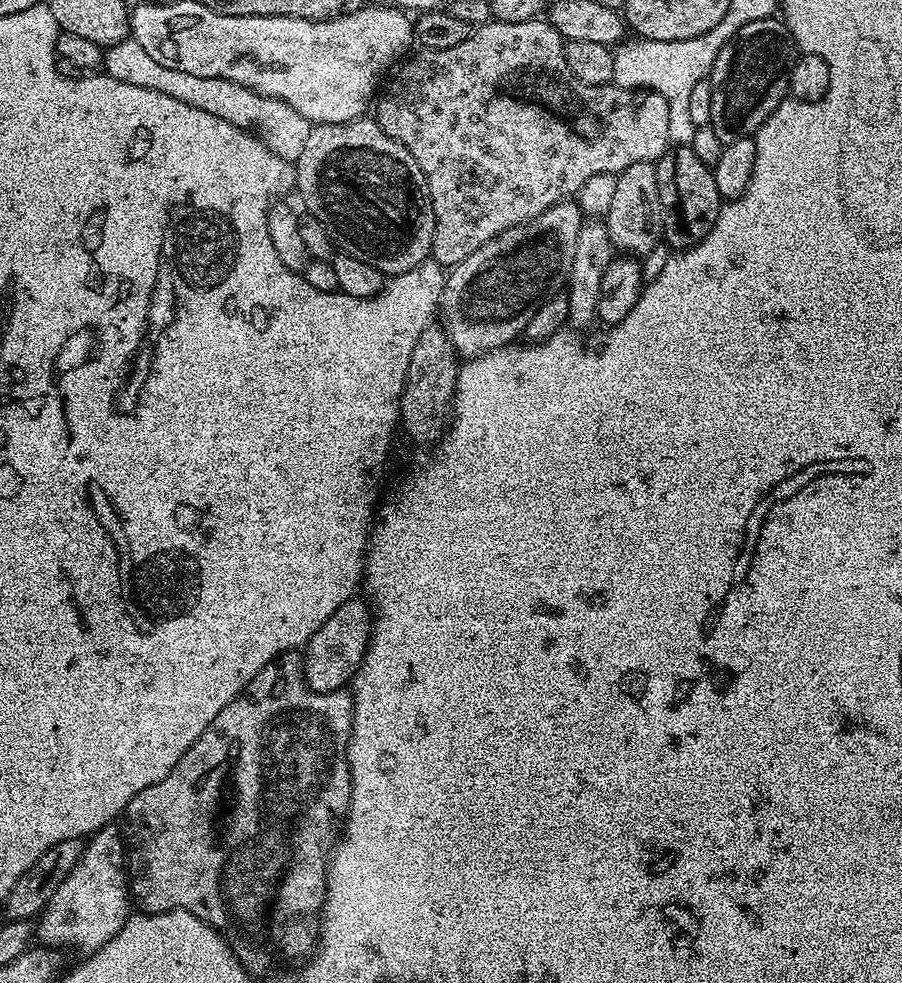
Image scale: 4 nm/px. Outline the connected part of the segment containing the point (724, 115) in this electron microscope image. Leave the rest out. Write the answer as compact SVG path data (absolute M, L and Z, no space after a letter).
M780 18L746 22L746 26L722 46L722 63L718 68L720 77L712 80L710 118L714 133L723 145L743 136L755 137L762 122L774 114L777 106L789 95L788 83L797 55L798 47Z

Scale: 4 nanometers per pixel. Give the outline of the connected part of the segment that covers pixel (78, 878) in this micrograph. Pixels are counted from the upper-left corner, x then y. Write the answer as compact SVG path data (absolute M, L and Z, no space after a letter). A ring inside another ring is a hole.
M109 826L93 832L85 843L84 852L80 855L80 860L74 866L74 870L66 874L62 886L54 890L54 894L48 900L48 905L38 917L39 943L57 950L73 948L76 952L84 952L83 954L91 954L102 946L106 946L106 942L110 942L110 938L114 938L114 934L122 930L122 926L128 921L130 915L130 909L128 909L128 904L130 908L130 881L125 864L126 849L121 829Z

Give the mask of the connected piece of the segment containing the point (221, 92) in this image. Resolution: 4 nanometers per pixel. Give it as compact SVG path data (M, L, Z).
M131 38L106 49L102 56L102 68L110 78L130 86L142 86L146 90L158 90L158 94L170 94L170 98L178 98L178 102L186 102L186 106L198 106L198 110L206 110L216 118L226 118L226 122L259 136L272 153L289 162L294 162L298 154L302 154L306 138L310 138L310 130L314 126L312 121L298 114L294 106L278 98L263 96L226 78L197 78L183 70L158 66L158 62L154 62L154 58L150 58L150 54L146 54L146 50L142 50L142 46Z

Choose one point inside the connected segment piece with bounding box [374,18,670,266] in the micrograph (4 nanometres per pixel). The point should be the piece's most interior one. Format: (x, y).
(501, 130)

